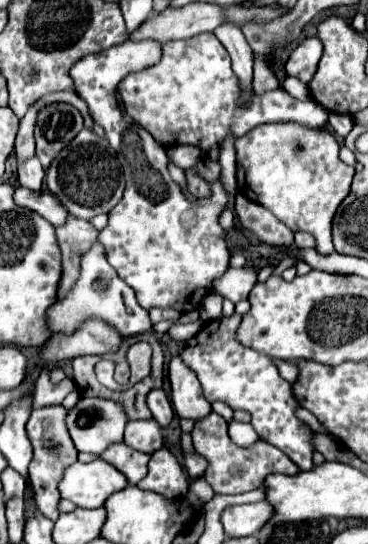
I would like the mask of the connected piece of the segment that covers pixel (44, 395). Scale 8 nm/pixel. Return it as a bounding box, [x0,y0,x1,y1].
[34,369,74,409]

